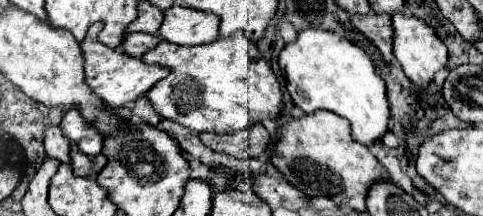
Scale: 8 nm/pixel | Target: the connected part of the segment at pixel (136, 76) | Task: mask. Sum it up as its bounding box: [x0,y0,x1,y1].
[81,22,169,108]

